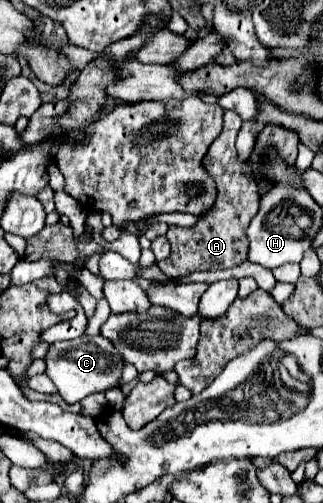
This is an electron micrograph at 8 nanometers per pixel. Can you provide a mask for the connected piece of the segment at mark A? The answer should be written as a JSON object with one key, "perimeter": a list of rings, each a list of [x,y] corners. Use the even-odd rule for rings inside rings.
{"perimeter":[[[226,110],[224,128],[204,156],[204,170],[216,182],[216,200],[212,208],[204,210],[192,228],[170,226],[166,232],[166,238],[172,244],[172,252],[166,260],[160,260],[158,266],[168,278],[186,278],[196,270],[234,268],[248,260],[246,228],[260,208],[260,194],[250,164],[238,158],[236,132],[240,132],[240,122],[242,120],[236,116],[236,112]]]}

